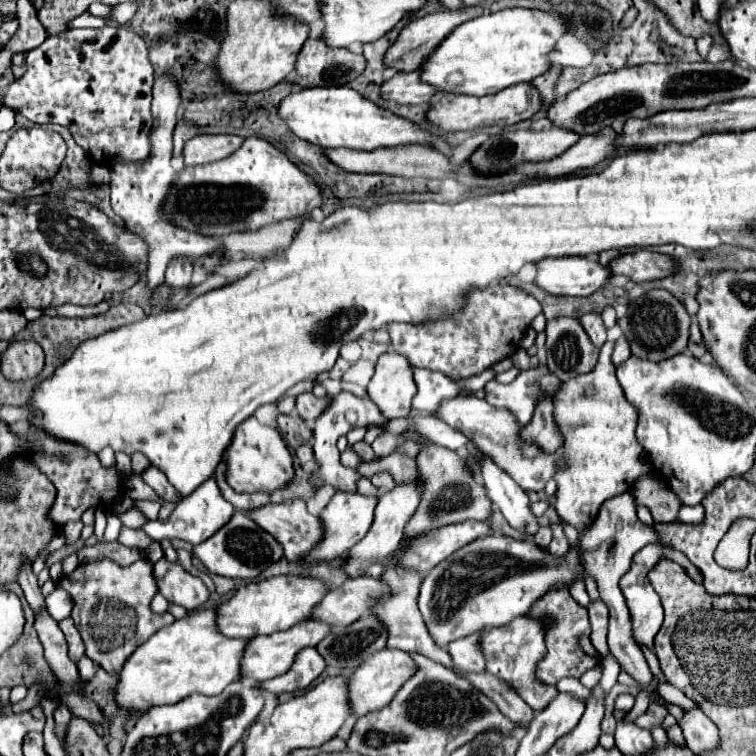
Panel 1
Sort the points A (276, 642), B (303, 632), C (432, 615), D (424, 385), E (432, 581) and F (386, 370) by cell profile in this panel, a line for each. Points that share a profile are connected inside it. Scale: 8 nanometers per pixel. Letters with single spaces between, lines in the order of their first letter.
A B
C E
D
F

